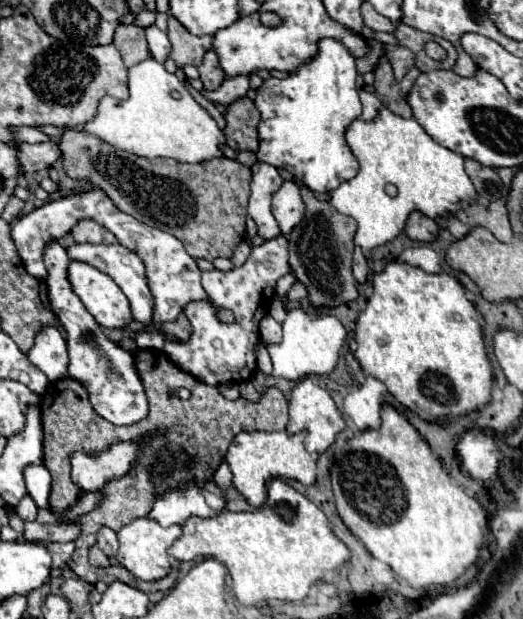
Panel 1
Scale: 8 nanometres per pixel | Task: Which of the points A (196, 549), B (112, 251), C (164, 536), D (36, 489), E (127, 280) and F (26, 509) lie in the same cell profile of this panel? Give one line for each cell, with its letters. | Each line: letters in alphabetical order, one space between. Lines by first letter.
A
B E
C
D
F

